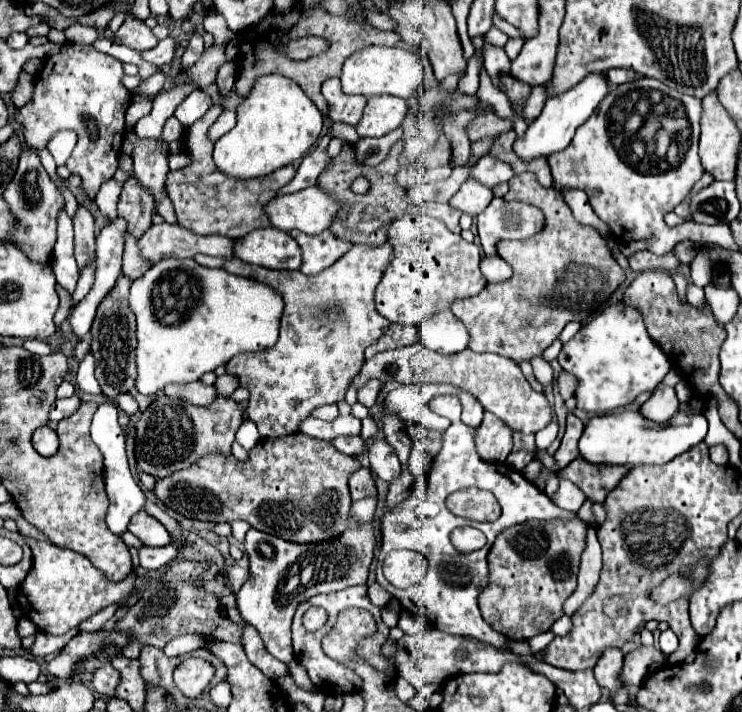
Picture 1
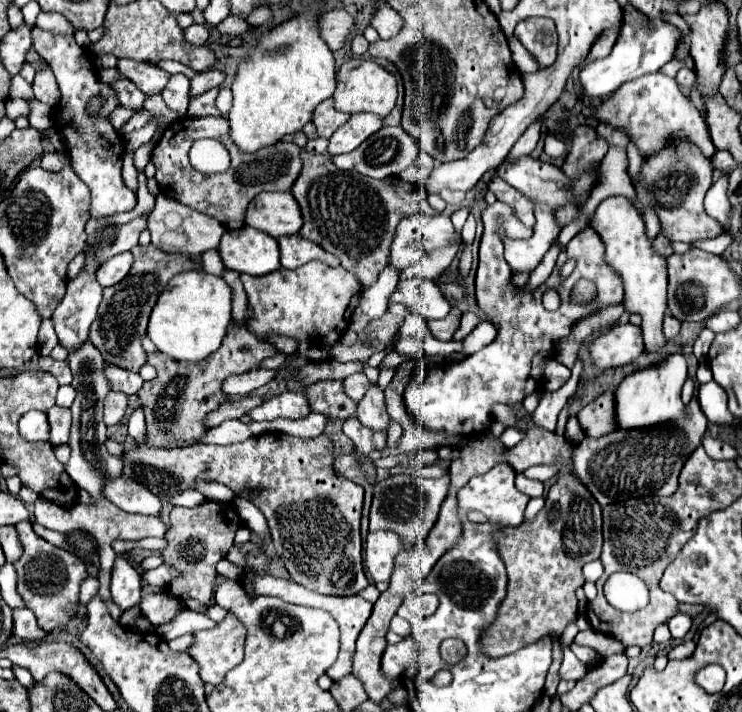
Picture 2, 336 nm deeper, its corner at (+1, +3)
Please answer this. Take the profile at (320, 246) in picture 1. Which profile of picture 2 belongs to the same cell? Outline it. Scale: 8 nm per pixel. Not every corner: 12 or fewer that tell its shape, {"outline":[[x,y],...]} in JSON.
{"outline":[[299,235],[279,239],[281,267],[297,269],[313,259],[339,267],[337,257]]}

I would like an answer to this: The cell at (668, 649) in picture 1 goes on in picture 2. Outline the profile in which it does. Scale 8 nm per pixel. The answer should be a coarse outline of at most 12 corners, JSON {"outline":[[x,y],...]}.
{"outline":[[683,613],[669,619],[675,639],[683,639],[691,629],[691,617]]}

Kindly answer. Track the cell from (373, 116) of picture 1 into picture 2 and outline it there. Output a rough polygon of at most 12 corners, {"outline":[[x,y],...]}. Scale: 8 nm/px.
{"outline":[[357,113],[329,139],[327,151],[341,155],[357,149],[379,131],[383,119]]}

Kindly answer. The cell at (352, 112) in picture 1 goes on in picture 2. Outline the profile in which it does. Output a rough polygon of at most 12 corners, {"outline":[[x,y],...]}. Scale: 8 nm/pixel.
{"outline":[[333,99],[317,105],[313,125],[317,135],[329,139],[349,115],[333,107]]}

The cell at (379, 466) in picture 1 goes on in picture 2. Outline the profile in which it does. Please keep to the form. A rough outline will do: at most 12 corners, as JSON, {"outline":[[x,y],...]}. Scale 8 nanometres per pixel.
{"outline":[[377,383],[355,415],[369,429],[387,429],[389,415]]}

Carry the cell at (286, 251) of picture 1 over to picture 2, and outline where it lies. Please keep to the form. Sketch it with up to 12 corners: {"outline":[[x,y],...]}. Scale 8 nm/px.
{"outline":[[253,227],[225,231],[219,255],[227,269],[273,273],[279,245]]}

